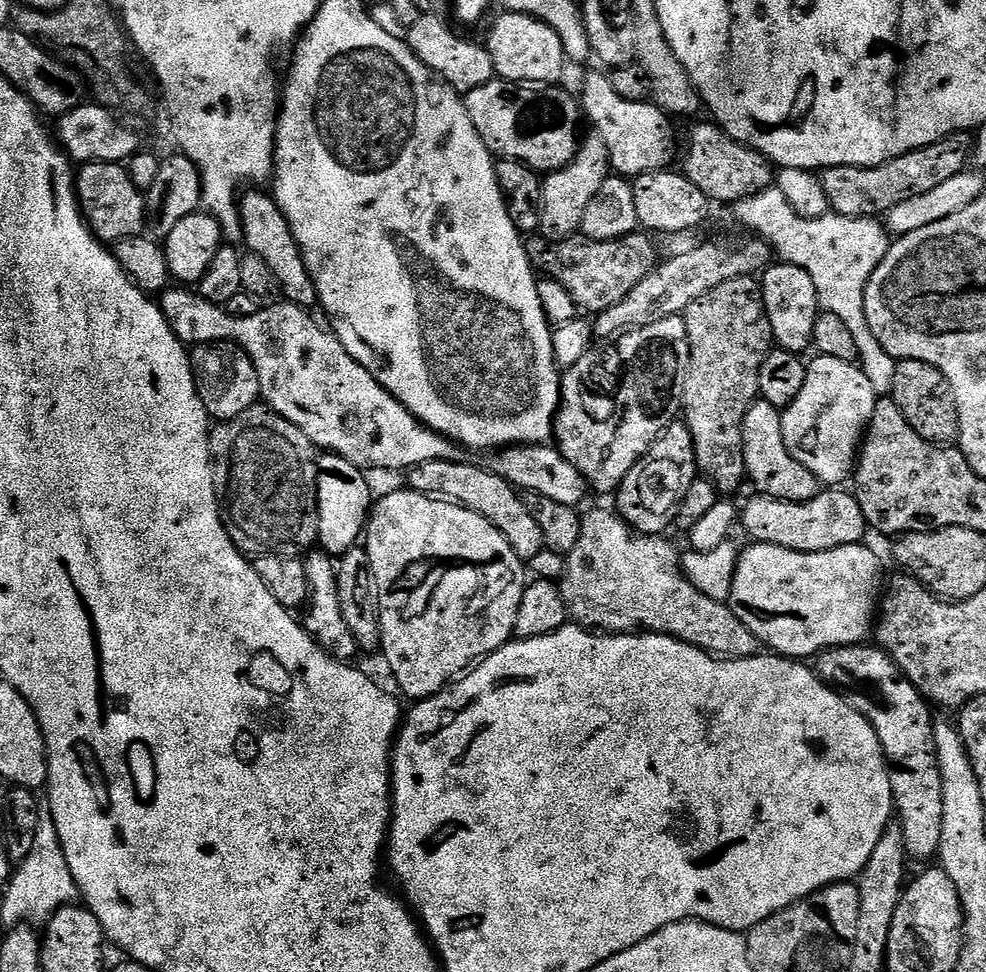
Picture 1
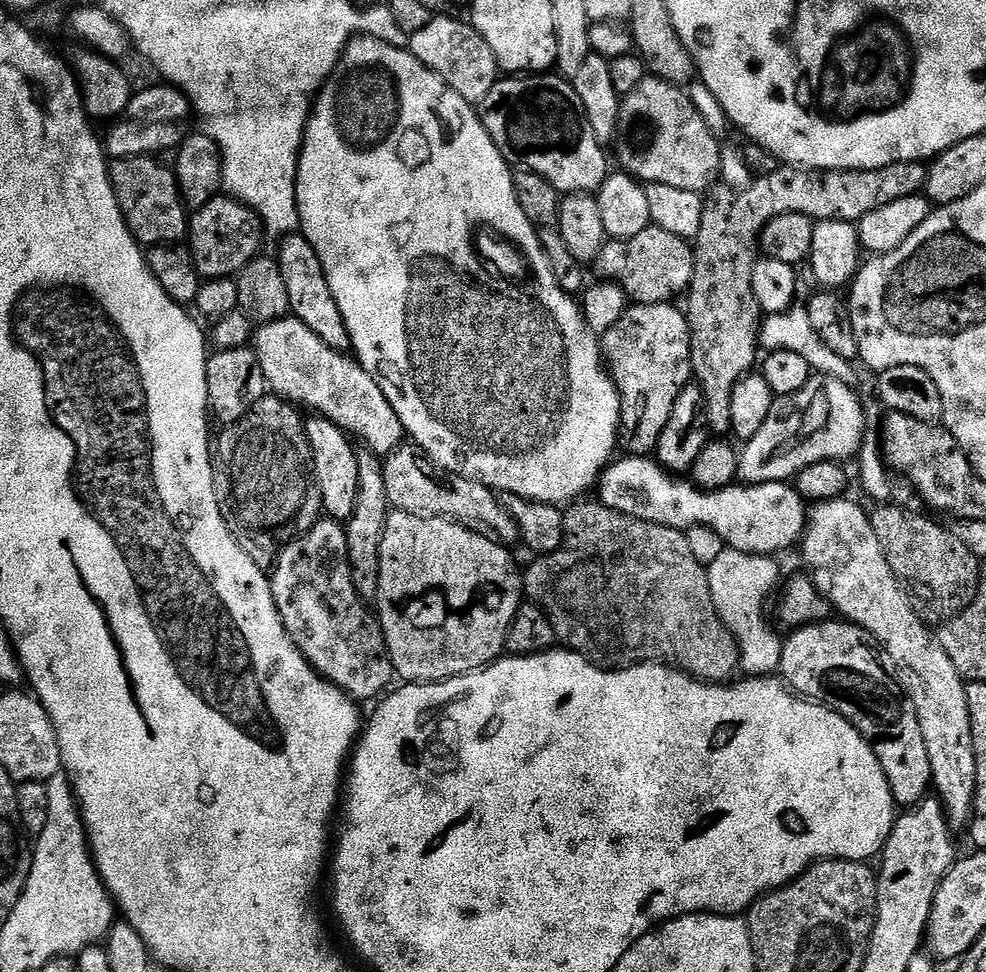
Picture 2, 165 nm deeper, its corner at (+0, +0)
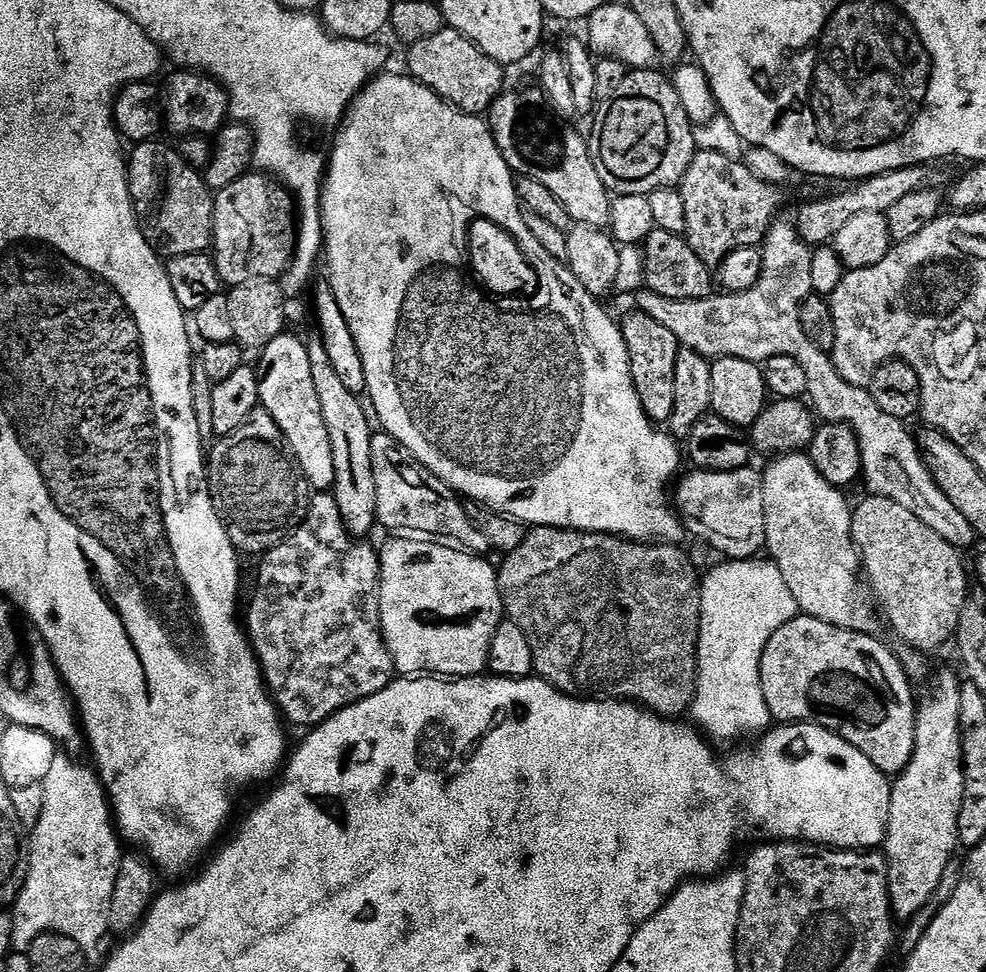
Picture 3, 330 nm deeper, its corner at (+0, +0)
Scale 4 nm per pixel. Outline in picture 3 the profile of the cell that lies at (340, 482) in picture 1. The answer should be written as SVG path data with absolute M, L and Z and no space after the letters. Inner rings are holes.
M283 334L264 347L259 356L261 405L274 418L274 422L278 422L296 465L312 489L320 494L335 489L334 450L330 450L330 434L326 434L318 390L314 390L314 374L310 374L307 343L296 336Z

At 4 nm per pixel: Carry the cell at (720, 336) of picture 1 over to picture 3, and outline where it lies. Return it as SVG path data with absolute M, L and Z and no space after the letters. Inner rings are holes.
M697 151L678 185L678 190L682 194L682 203L686 205L684 236L694 254L698 254L698 258L702 258L702 262L710 266L719 266L734 250L763 245L768 231L781 215L780 207L784 204L784 196L780 193L783 191L777 185L753 174L743 159L735 160L726 154L714 152Z

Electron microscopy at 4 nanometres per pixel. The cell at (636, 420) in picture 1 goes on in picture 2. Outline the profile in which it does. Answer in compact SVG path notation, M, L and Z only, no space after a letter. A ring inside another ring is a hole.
M672 302L632 304L618 323L602 334L602 360L620 395L618 444L630 456L655 453L658 438L674 414L678 394L693 379L688 317L676 306Z

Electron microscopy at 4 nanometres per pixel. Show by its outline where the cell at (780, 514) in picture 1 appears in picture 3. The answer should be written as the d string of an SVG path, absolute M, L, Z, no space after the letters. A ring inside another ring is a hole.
M749 466L733 472L692 470L674 488L674 507L685 529L717 548L724 555L721 557L728 560L750 560L759 557L766 548L764 478L754 469Z

